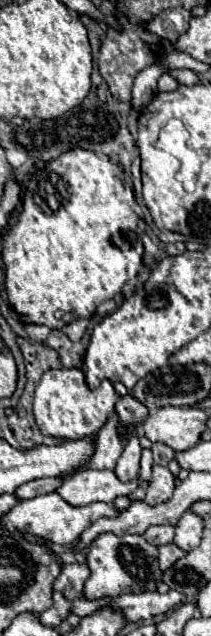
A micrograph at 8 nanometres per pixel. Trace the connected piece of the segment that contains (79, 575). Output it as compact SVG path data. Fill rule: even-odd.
M69 564L61 568L59 578L53 582L53 590L61 592L67 600L83 596L83 584L89 578L89 568L85 564Z

